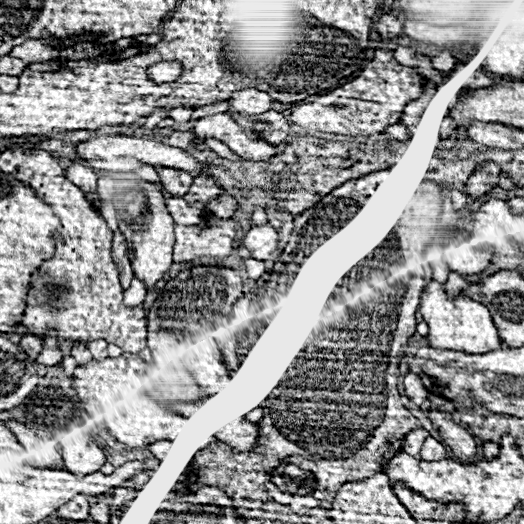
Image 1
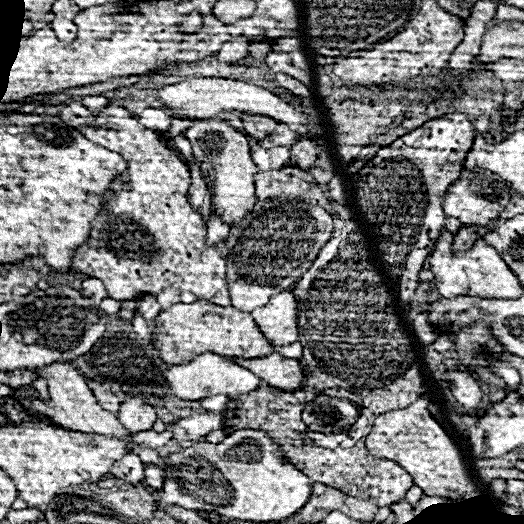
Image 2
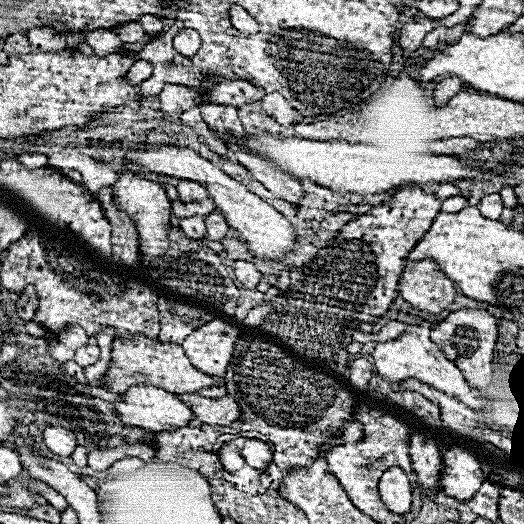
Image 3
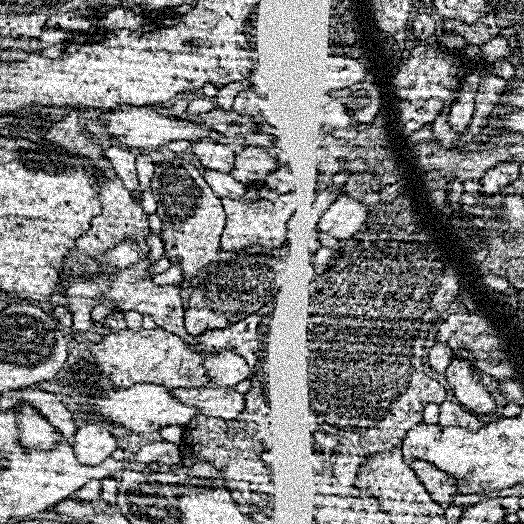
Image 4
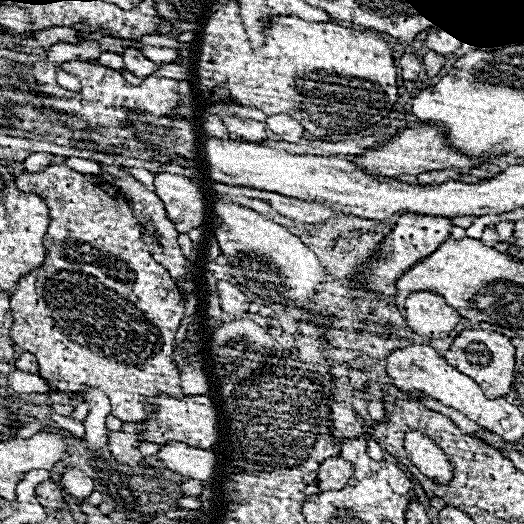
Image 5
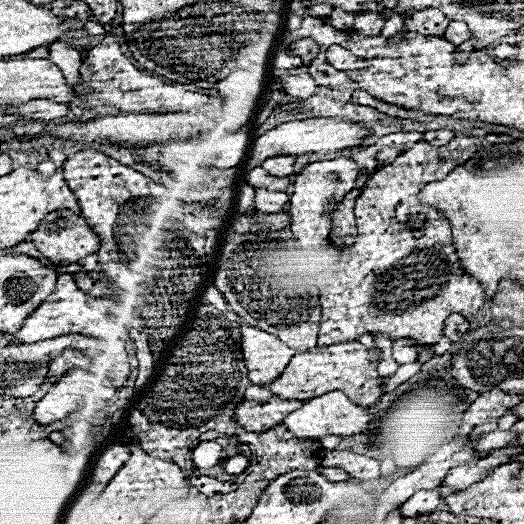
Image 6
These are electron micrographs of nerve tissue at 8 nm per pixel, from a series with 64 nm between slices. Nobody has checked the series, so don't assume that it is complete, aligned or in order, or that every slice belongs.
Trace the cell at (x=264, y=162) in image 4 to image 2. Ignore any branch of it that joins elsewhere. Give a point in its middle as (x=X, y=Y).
(x=283, y=136)

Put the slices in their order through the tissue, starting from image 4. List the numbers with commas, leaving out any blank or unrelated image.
4, 1, 2, 6, 3, 5

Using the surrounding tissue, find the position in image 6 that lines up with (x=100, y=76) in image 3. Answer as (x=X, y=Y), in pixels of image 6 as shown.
(x=371, y=57)

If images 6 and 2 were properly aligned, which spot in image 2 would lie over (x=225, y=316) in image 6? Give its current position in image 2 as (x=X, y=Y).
(x=320, y=274)

